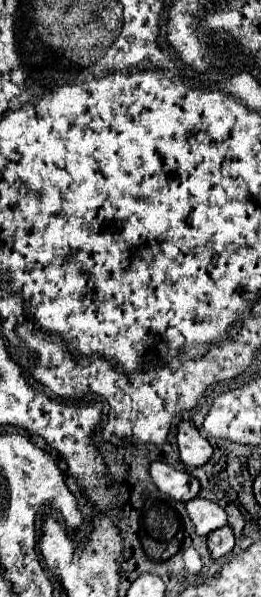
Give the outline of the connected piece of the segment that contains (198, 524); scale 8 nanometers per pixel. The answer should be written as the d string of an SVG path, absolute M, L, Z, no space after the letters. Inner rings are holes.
M193 498L187 502L187 512L191 516L191 522L195 524L195 530L199 536L207 536L209 532L227 526L227 514L225 510L205 498Z

